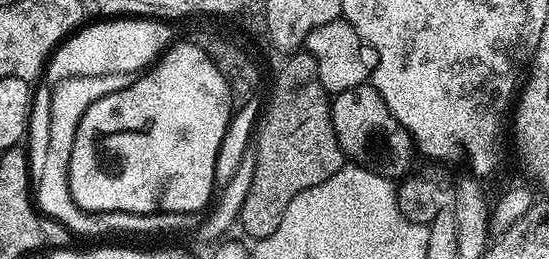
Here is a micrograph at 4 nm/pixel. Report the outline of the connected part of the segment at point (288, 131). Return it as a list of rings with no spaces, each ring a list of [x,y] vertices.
[[[306,50],[296,51],[284,60],[287,61],[276,74],[271,88],[276,96],[270,116],[261,116],[257,124],[263,140],[260,140],[260,153],[255,158],[253,182],[249,194],[245,194],[237,221],[238,227],[243,227],[255,242],[269,238],[273,230],[281,226],[285,206],[289,206],[301,190],[309,190],[309,186],[333,178],[333,174],[345,166],[331,121],[331,100],[317,74],[317,62]]]

